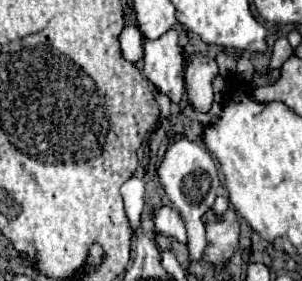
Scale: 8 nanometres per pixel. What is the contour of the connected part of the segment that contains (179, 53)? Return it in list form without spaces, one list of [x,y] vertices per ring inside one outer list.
[[[175,29],[151,41],[143,37],[143,75],[173,103],[181,103],[185,91],[185,57]]]

